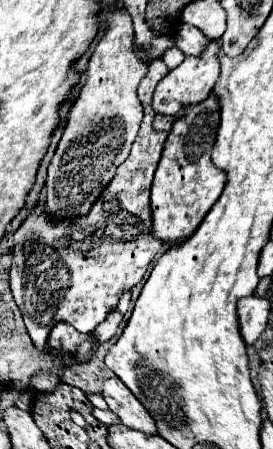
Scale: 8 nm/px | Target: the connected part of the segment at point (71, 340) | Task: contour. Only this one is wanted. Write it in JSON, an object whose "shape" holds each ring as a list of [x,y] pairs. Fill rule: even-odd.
{"shape":[[[59,322],[53,328],[47,346],[57,350],[67,350],[73,356],[83,356],[93,348],[93,342],[91,342],[91,334],[81,334],[71,324]]]}

